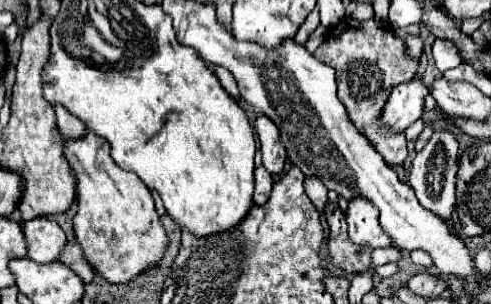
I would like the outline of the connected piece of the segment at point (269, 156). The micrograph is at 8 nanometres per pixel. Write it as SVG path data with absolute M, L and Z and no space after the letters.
M258 115L256 121L256 133L260 139L260 151L262 151L262 163L264 167L272 173L278 175L284 169L284 159L286 159L286 151L284 145L280 143L280 133L278 127L274 125L274 121L270 121L266 115Z

